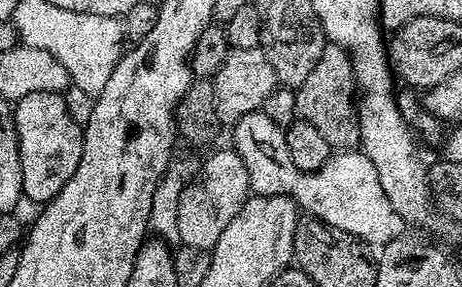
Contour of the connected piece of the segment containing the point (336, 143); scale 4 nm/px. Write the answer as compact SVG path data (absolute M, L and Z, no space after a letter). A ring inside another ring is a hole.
M328 43L312 73L296 89L298 117L321 133L333 150L351 150L359 142L359 109L351 56L341 46Z

